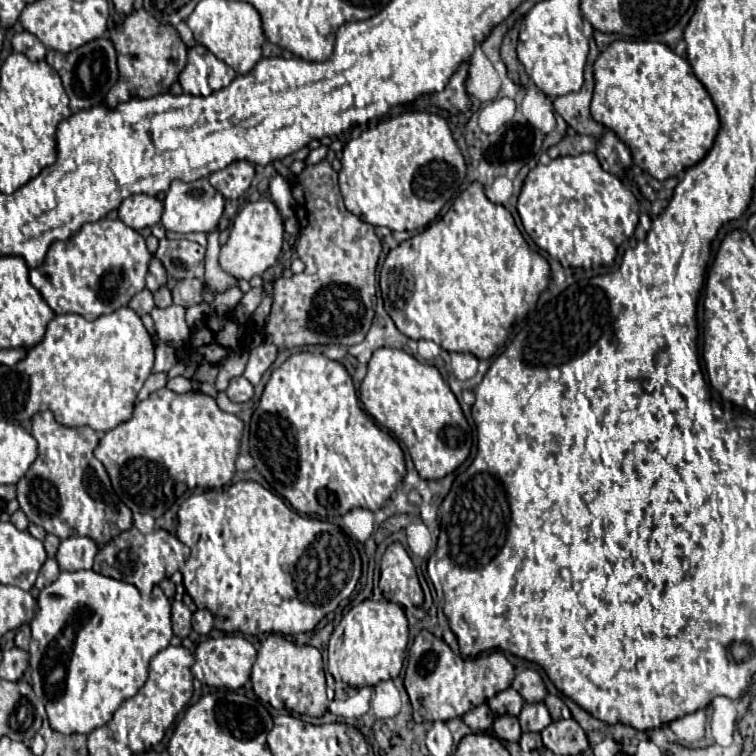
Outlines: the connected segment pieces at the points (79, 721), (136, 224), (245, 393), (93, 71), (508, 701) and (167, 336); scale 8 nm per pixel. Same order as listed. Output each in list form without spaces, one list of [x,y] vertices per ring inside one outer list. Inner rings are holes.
[[[94,570],[62,572],[58,580],[40,590],[38,610],[30,622],[30,674],[36,696],[44,702],[50,714],[52,730],[60,734],[90,734],[92,730],[108,724],[118,706],[132,698],[148,678],[150,660],[172,640],[170,602],[156,586],[152,598],[146,602],[136,586],[102,576]]]
[[[138,194],[122,200],[118,208],[118,218],[126,226],[134,230],[142,230],[146,226],[154,226],[156,222],[160,222],[162,210],[164,210],[164,204],[160,200],[156,200],[154,196]]]
[[[244,376],[232,378],[228,388],[226,388],[226,396],[230,398],[230,402],[236,402],[236,404],[248,402],[252,398],[252,394],[254,394],[254,388],[252,388],[252,384]]]
[[[98,38],[98,40],[92,40],[84,46],[80,46],[78,50],[74,52],[68,52],[64,56],[64,66],[58,70],[60,78],[62,78],[62,84],[64,84],[64,90],[70,98],[70,110],[72,112],[78,112],[78,110],[88,110],[92,106],[98,106],[108,90],[116,84],[116,78],[118,78],[118,68],[116,68],[116,52],[114,52],[114,46],[110,42],[110,38]]]
[[[508,688],[508,690],[502,690],[500,694],[496,694],[494,698],[490,698],[488,706],[498,716],[504,716],[504,714],[518,716],[524,706],[524,700],[520,698],[520,694],[514,688]]]
[[[168,306],[164,310],[154,308],[152,310],[152,320],[156,324],[156,334],[164,342],[174,342],[174,344],[188,344],[190,340],[190,328],[184,320],[186,308],[182,306]]]

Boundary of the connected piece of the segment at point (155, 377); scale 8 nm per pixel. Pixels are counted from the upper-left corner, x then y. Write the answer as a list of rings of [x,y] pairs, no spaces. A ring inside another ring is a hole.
[[[168,372],[150,374],[150,378],[144,382],[142,390],[138,392],[138,400],[144,400],[144,398],[148,398],[148,396],[150,396],[154,390],[158,390],[158,388],[164,388],[164,386],[166,386],[166,382],[168,382]]]

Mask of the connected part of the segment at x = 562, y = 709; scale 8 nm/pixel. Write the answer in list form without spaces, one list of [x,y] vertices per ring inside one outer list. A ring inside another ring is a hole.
[[[546,696],[544,704],[548,706],[548,712],[552,716],[552,720],[562,720],[562,718],[570,718],[570,710],[566,708],[566,704],[558,698],[558,696]]]

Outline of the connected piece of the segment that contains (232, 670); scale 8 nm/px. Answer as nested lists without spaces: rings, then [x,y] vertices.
[[[220,636],[220,638],[208,638],[196,646],[194,652],[194,666],[192,674],[206,686],[214,688],[228,688],[228,690],[238,690],[244,686],[250,678],[250,668],[256,660],[256,648],[242,636]]]

